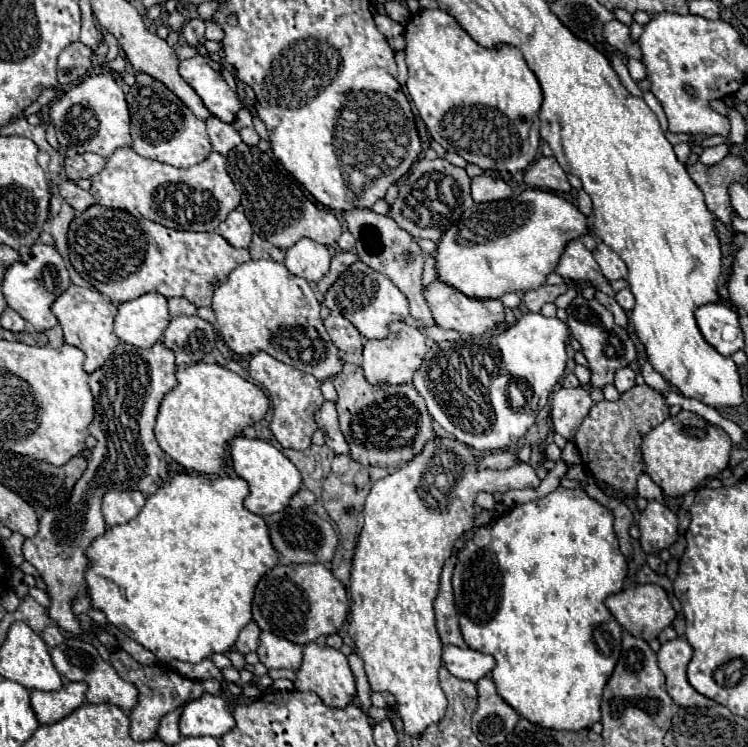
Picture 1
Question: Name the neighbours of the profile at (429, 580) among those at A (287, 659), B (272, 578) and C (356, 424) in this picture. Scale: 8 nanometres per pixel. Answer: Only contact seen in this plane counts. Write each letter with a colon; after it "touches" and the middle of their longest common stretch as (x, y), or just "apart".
A: apart
B: touches (349, 606)
C: touches (416, 454)

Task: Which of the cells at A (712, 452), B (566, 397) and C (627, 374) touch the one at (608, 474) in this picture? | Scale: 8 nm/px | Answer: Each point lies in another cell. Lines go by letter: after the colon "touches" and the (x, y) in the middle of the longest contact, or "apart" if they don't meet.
A: touches (644, 437)
B: touches (582, 421)
C: touches (628, 389)

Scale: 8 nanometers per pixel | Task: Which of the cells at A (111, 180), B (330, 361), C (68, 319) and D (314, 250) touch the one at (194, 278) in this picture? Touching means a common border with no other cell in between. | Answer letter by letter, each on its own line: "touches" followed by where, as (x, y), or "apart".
A: touches (153, 220)
B: touches (226, 279)
C: touches (105, 295)
D: apart

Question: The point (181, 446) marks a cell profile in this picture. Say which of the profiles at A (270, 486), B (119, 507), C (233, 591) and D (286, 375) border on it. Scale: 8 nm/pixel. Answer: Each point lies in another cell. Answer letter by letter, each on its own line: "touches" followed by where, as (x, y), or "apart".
A: touches (232, 440)
B: apart
C: touches (200, 473)
D: touches (267, 396)

